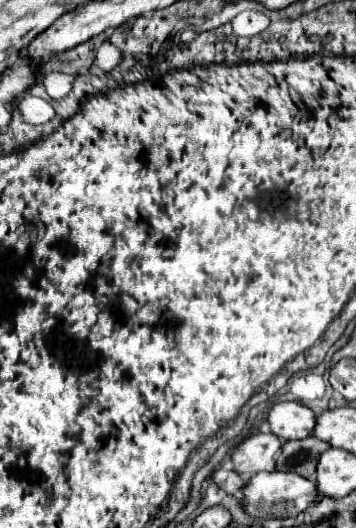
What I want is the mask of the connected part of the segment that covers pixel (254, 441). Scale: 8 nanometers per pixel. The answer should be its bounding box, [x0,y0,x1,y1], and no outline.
[231,432,283,478]

